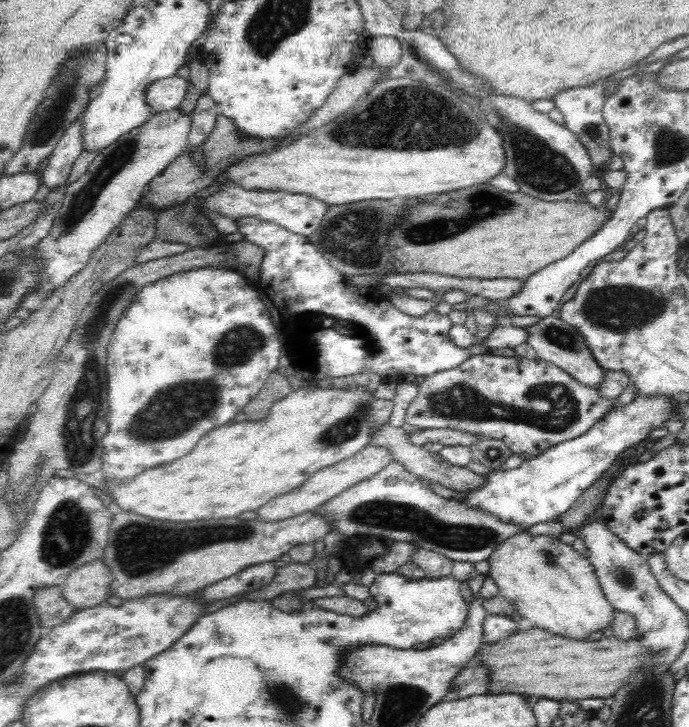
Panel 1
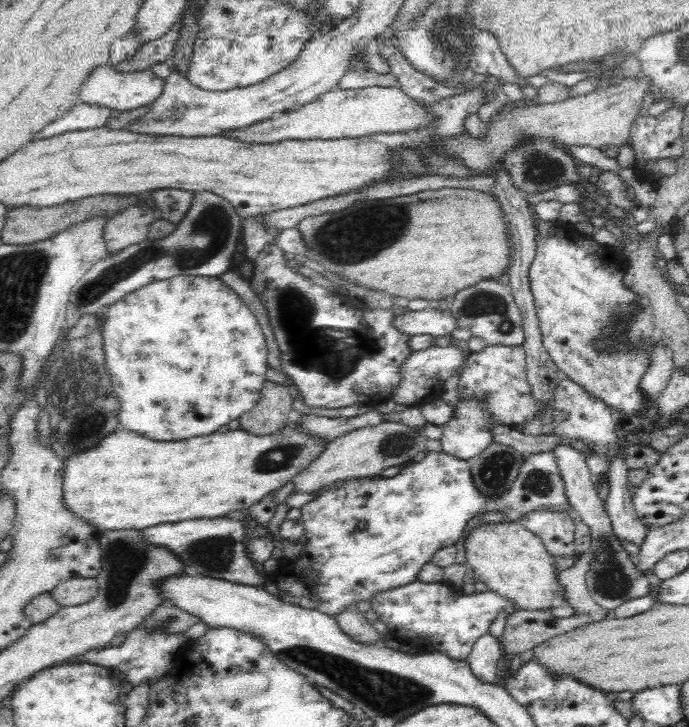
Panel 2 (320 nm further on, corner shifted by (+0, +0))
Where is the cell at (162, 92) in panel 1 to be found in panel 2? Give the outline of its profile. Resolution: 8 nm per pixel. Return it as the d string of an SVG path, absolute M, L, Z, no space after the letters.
M110 64L95 67L78 86L78 99L82 104L100 106L114 111L130 111L154 103L162 92L163 80L148 70L135 72L116 71Z

